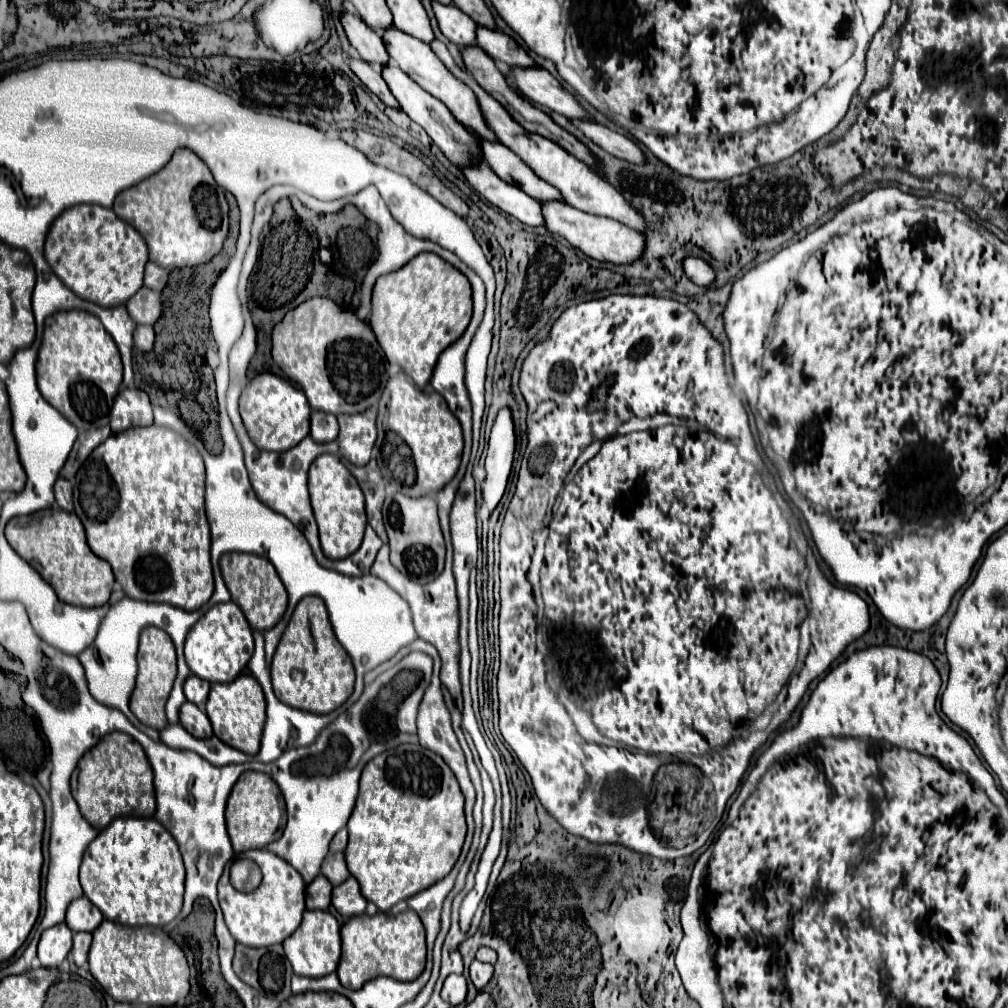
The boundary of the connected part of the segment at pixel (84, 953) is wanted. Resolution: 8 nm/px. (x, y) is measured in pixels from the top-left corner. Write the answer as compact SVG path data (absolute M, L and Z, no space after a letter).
M74 933L74 945L72 945L72 957L78 967L82 967L88 959L88 949L90 949L92 935L90 933Z

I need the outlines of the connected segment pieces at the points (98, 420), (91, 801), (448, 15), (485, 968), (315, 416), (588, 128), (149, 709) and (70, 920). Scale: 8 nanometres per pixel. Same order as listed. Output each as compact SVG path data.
M80 309L58 311L44 321L36 379L42 397L80 431L104 427L108 425L110 407L122 383L118 347L96 315Z
M110 733L86 751L72 773L70 787L82 817L98 831L120 815L152 817L156 809L150 763L144 749L126 733Z
M432 1L432 9L444 37L460 47L476 43L476 23L464 11L456 5L438 5L438 1Z
M472 961L472 965L470 965L470 979L472 979L472 983L476 985L478 991L490 981L492 971L494 971L492 965L488 965L488 963L480 963L480 961Z
M312 411L310 415L310 437L316 443L328 443L334 441L338 435L338 423L332 413L324 411Z
M570 119L570 121L578 131L582 131L582 135L592 139L596 145L600 145L610 155L624 159L624 161L630 161L630 163L644 163L642 151L628 137L606 129L604 125L592 123L592 121L580 121L580 119Z
M146 627L140 635L140 647L138 647L138 677L136 677L136 689L130 697L130 711L148 727L164 729L168 725L164 703L172 691L172 683L176 679L176 651L174 643L158 627Z
M86 897L72 901L66 911L66 925L72 931L94 931L102 919L104 915L100 913L100 909L96 909Z

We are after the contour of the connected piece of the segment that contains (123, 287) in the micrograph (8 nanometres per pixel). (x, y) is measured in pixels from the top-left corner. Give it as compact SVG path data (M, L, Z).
M76 205L54 219L44 243L44 257L56 277L78 297L102 307L124 305L140 287L148 249L140 233L100 205Z

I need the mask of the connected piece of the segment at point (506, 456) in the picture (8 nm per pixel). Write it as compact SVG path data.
M502 409L494 421L488 443L488 455L486 455L486 481L482 487L482 499L488 513L496 509L496 505L500 503L506 491L514 459L514 443L516 437L514 437L514 423L510 417L510 409Z

